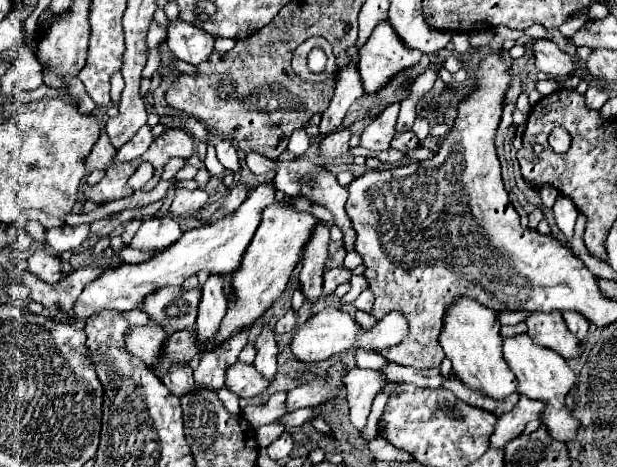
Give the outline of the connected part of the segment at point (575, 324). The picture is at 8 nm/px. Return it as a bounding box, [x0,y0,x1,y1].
[563,312,589,342]

